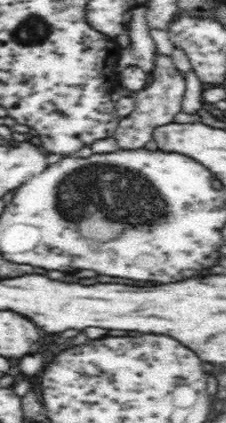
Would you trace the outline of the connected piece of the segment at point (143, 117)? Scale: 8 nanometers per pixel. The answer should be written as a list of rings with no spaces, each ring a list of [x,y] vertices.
[[[157,53],[154,69],[150,72],[152,80],[147,87],[133,94],[136,105],[134,111],[126,117],[120,118],[114,137],[116,145],[122,150],[136,150],[145,146],[151,140],[152,130],[160,124],[174,122],[174,116],[182,112],[182,101],[185,95],[185,76],[176,69],[172,57]]]

